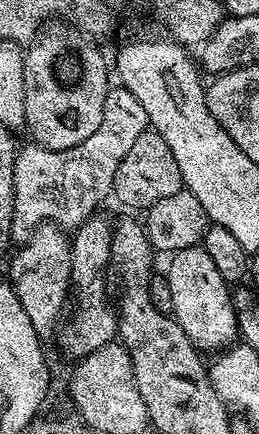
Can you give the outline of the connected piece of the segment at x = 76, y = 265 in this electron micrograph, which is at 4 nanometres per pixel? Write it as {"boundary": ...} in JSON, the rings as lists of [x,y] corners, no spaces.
{"boundary":[[[92,215],[85,224],[80,225],[74,230],[73,236],[70,238],[69,244],[71,247],[71,280],[73,293],[79,296],[80,309],[75,314],[68,316],[62,322],[61,328],[57,333],[57,342],[74,359],[82,359],[88,357],[93,351],[97,351],[97,347],[105,347],[112,344],[116,340],[119,331],[119,318],[117,309],[114,304],[107,305],[107,265],[112,264],[111,260],[111,231],[113,228],[112,222],[106,221],[100,215]]]}

